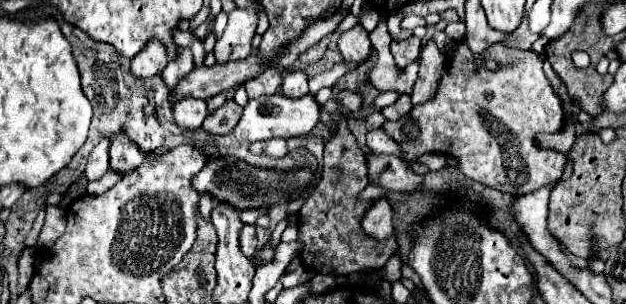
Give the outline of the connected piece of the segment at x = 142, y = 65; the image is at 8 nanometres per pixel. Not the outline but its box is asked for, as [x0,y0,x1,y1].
[131,43,167,79]

